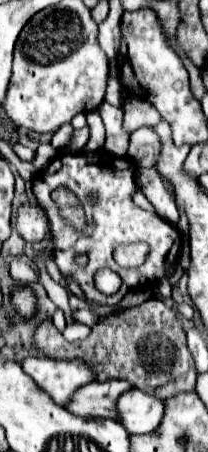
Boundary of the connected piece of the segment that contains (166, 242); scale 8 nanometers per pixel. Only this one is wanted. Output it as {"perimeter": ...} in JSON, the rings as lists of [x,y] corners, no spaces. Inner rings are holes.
{"perimeter":[[[103,150],[96,153],[63,153],[57,155],[45,169],[37,171],[33,175],[33,195],[38,203],[45,208],[50,222],[50,235],[55,239],[53,252],[56,252],[56,264],[63,275],[69,275],[75,279],[75,283],[81,285],[85,297],[89,301],[95,301],[97,305],[117,305],[123,295],[139,285],[155,283],[165,275],[167,259],[169,265],[175,261],[175,251],[181,249],[181,233],[177,227],[163,221],[159,215],[143,211],[133,203],[133,193],[137,191],[135,181],[135,163],[125,157],[106,154]],[[100,158],[100,159],[97,159]],[[112,159],[112,161],[110,160]],[[59,185],[69,187],[77,197],[81,199],[81,205],[85,209],[85,215],[89,217],[89,227],[81,233],[67,227],[64,219],[59,217],[59,209],[51,199],[51,191]],[[89,195],[95,195],[95,205],[89,201]],[[123,243],[147,243],[149,255],[143,265],[133,269],[123,269],[113,261],[113,249]],[[73,253],[87,253],[89,265],[85,269],[73,265],[71,255]],[[101,268],[110,268],[123,279],[123,287],[115,295],[103,295],[95,283],[93,275]]]}

